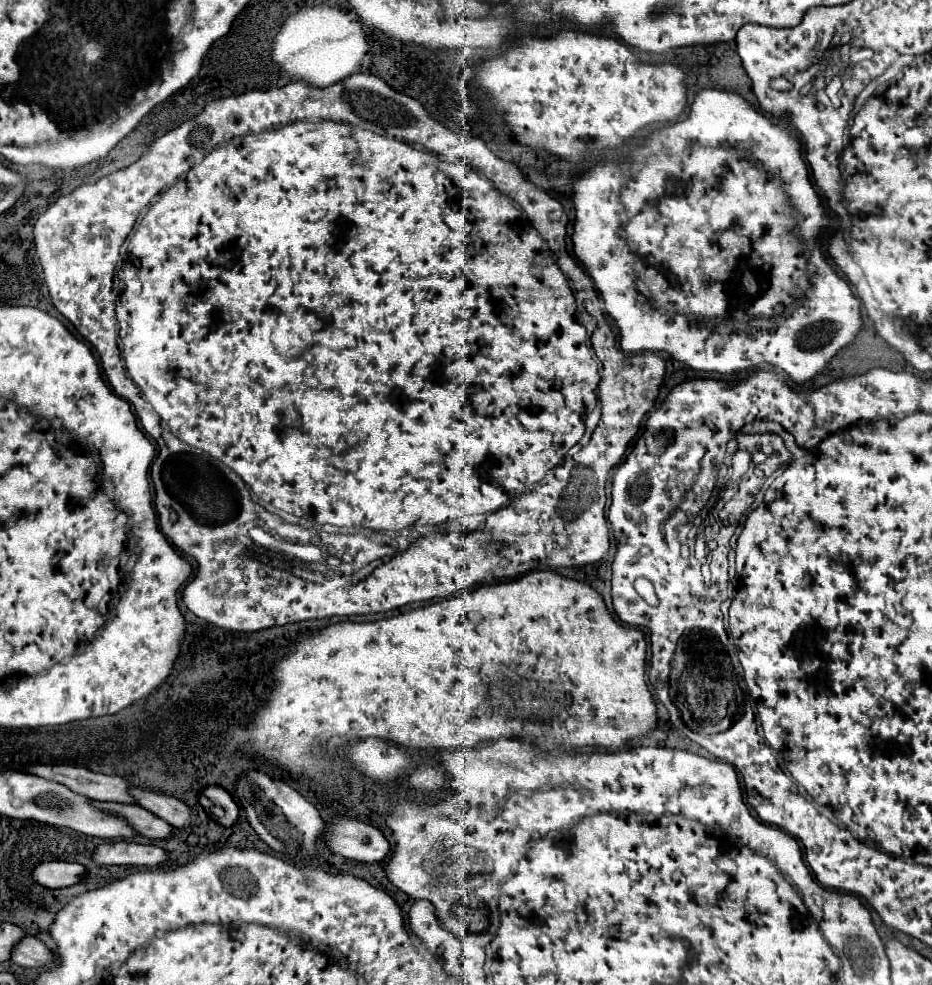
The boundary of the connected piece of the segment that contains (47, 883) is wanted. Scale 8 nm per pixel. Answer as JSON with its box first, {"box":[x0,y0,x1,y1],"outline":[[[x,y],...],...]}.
{"box":[31,862,85,888],"outline":[[[43,862],[37,864],[31,872],[33,880],[37,880],[45,888],[65,888],[81,880],[85,868],[73,862]]]}

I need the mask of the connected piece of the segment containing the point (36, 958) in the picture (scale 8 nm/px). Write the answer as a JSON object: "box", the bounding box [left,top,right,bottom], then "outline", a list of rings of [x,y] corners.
{"box":[11,936,53,968],"outline":[[[25,936],[25,940],[11,950],[11,962],[23,968],[47,968],[53,962],[53,954],[35,936]]]}

